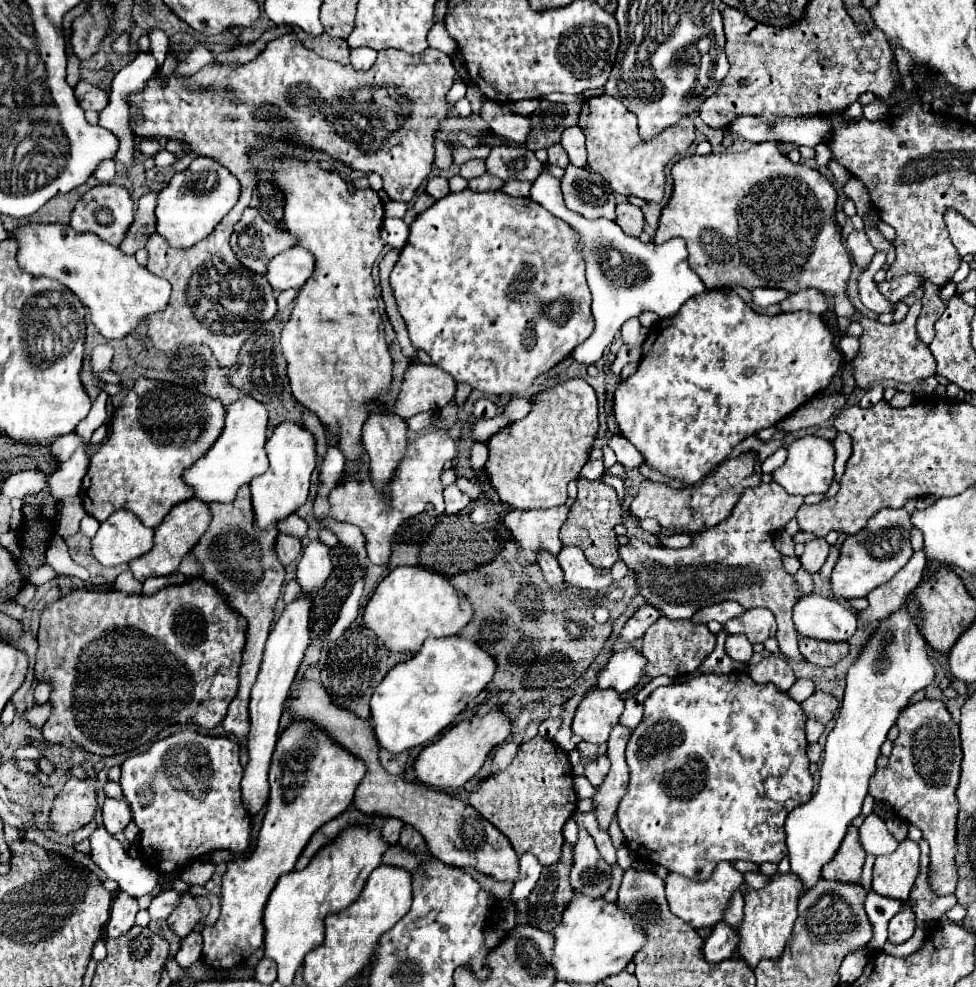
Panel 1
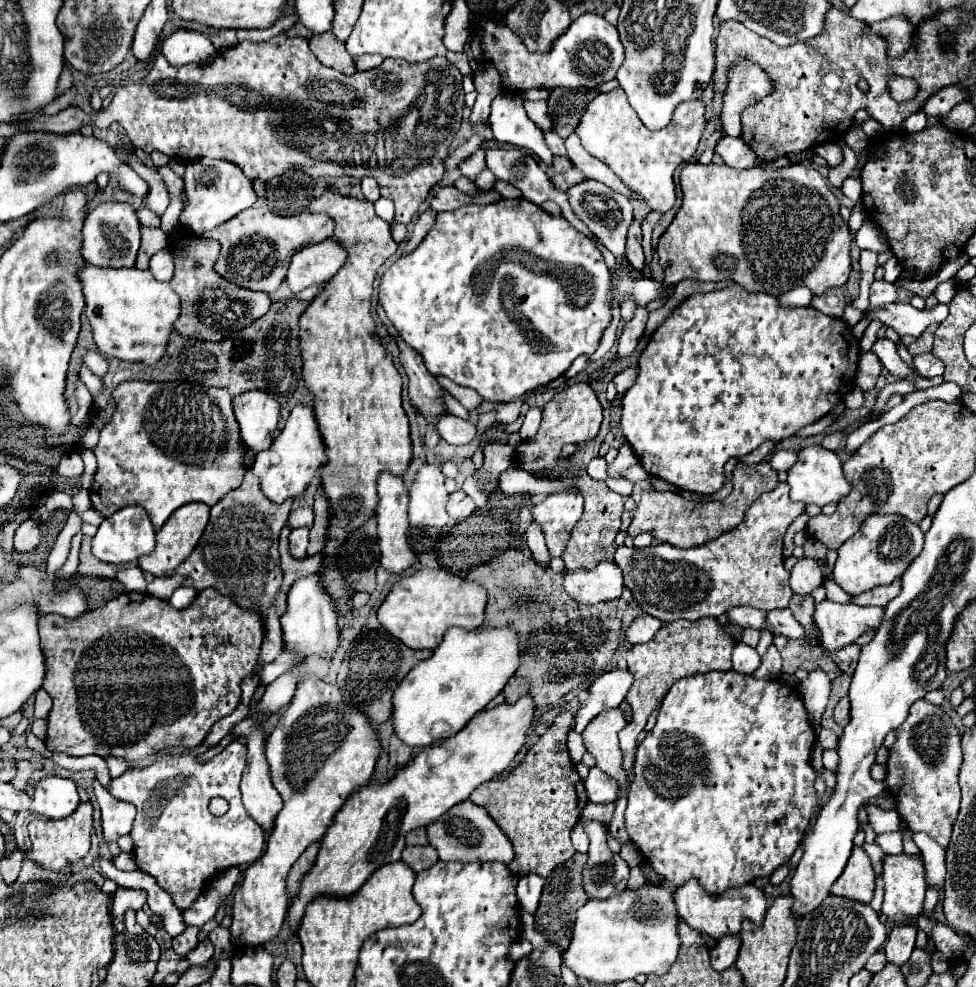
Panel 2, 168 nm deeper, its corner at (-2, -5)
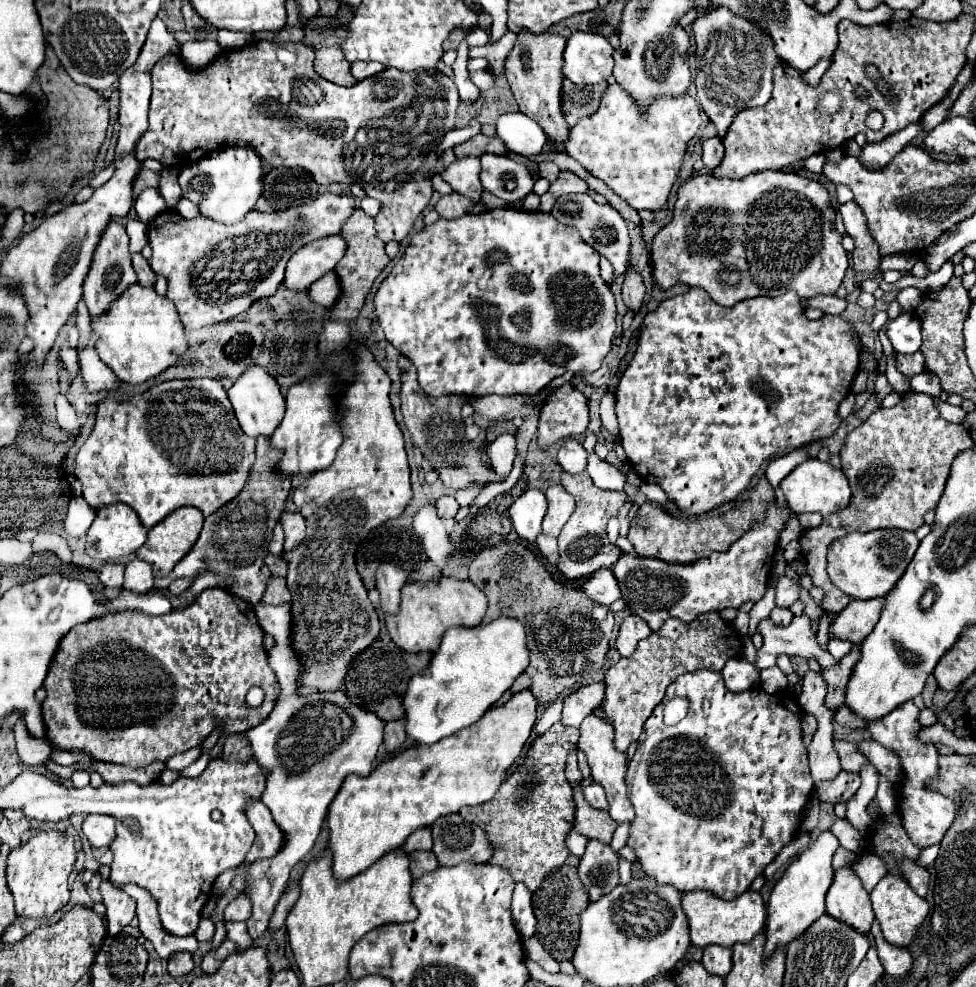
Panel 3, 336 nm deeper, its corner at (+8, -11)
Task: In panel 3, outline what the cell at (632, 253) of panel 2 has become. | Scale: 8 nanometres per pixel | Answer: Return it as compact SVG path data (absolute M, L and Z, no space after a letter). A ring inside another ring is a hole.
M628 266L626 274L624 274L624 284L622 284L622 298L626 302L628 308L638 310L644 302L644 284L642 284L642 276Z

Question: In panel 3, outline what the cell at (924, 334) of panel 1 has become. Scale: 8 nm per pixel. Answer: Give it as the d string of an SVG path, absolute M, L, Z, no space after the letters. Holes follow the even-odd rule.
M914 352L914 354L898 354L896 356L896 368L898 372L902 372L904 376L914 376L918 372L924 370L924 356L922 352Z

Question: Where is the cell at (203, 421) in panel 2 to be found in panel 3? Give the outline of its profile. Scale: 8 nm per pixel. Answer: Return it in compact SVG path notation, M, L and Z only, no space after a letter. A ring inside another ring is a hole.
M212 378L200 380L172 380L152 386L134 396L108 396L98 404L96 424L90 438L78 450L74 474L82 482L84 500L90 508L124 502L140 518L146 530L164 520L170 512L182 506L194 506L210 516L222 504L232 500L256 460L256 440L244 436L240 430L224 386Z

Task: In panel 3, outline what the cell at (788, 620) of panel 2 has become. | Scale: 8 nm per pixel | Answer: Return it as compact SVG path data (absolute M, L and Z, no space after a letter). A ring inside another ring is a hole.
M776 606L776 608L772 610L770 618L772 618L772 622L778 624L778 626L788 626L794 616L792 616L792 612L790 612L788 608L778 608L778 606Z

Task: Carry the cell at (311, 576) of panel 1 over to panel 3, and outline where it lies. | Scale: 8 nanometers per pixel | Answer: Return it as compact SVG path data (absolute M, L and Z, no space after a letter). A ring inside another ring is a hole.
M258 604L254 610L262 630L272 634L276 640L274 648L268 652L268 660L276 674L278 698L270 716L250 728L244 736L252 744L256 762L266 770L266 788L260 800L270 808L274 822L284 834L284 844L276 856L256 860L248 866L244 894L252 902L252 914L246 920L246 926L252 940L258 940L268 930L270 916L288 884L290 870L312 850L328 814L328 806L338 794L344 778L348 774L368 776L372 772L372 762L382 744L384 724L378 716L372 716L372 712L364 712L362 708L348 704L344 692L342 702L330 702L330 694L322 692L302 696L298 676L304 666L294 650L292 606Z

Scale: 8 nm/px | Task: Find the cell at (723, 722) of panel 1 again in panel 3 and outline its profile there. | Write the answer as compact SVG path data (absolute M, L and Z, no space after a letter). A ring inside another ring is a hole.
M698 670L694 674L678 676L678 680L674 680L668 686L664 700L654 708L652 716L646 720L644 730L638 738L638 748L636 748L634 756L630 758L628 772L626 772L628 798L636 810L636 818L630 822L628 846L636 852L636 858L642 864L642 870L648 876L652 876L654 880L658 880L660 884L670 884L680 892L706 890L714 896L720 896L722 900L734 900L742 892L746 892L750 888L750 884L764 872L764 868L776 858L776 854L798 834L798 824L802 820L804 806L806 806L806 802L812 794L812 788L814 788L814 782L810 778L810 768L808 768L808 750L802 742L802 730L800 730L802 716L804 716L804 712L802 712L798 700L794 698L792 692L786 692L786 690L776 692L776 694L768 694L764 688L756 686L756 688L750 688L744 692L732 692L726 688L720 672L712 672L712 670ZM676 696L682 696L690 702L688 714L676 726L666 726L662 722L662 710Z

